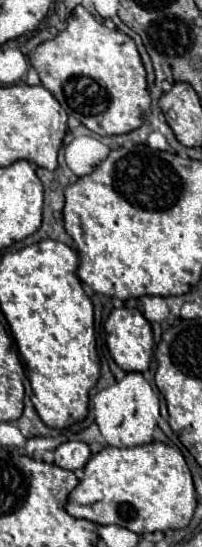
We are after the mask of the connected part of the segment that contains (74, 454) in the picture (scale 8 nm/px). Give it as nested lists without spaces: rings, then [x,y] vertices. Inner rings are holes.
[[[64,442],[54,450],[54,464],[64,470],[78,470],[84,468],[84,464],[90,458],[90,448],[84,442]]]

